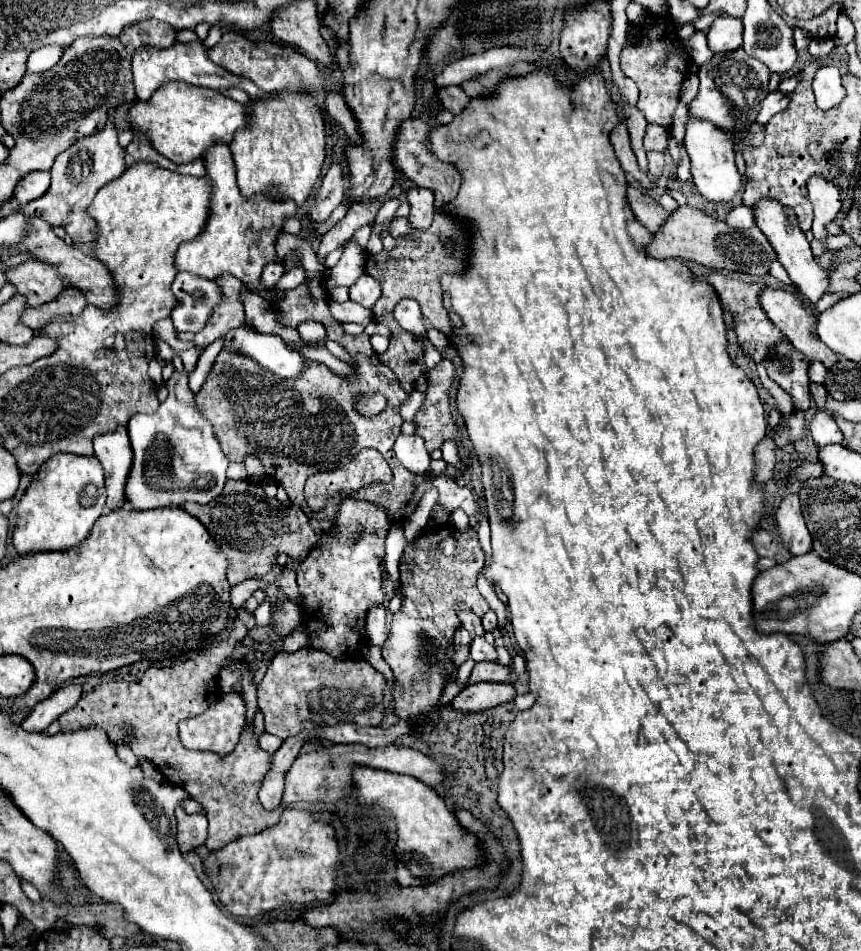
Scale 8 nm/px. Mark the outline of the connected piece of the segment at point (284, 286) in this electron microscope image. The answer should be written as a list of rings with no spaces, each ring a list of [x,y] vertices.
[[[295,266],[291,270],[286,271],[279,280],[276,288],[279,290],[291,290],[300,285],[306,279],[306,273],[302,266]]]

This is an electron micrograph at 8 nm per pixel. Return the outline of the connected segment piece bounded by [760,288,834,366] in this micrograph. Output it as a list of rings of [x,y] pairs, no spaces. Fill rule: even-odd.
[[[764,290],[760,294],[760,304],[794,348],[806,354],[808,360],[820,360],[824,366],[828,366],[828,354],[834,352],[812,332],[818,314],[810,314],[796,298],[796,294],[786,290]]]

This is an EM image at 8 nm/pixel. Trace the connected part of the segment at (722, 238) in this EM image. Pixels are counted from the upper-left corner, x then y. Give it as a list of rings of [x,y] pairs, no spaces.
[[[680,206],[672,212],[664,226],[652,234],[652,242],[644,252],[654,258],[682,258],[718,270],[740,270],[756,276],[768,274],[768,266],[774,260],[774,248],[756,226],[750,230],[736,230],[690,206]]]

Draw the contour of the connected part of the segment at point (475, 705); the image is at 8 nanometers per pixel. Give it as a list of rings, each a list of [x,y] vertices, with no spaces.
[[[478,682],[478,684],[468,684],[452,700],[452,706],[464,712],[476,712],[510,702],[514,696],[516,688],[510,682]]]

